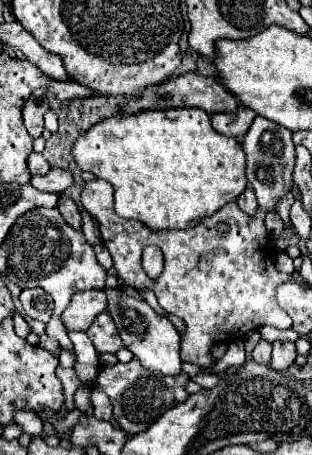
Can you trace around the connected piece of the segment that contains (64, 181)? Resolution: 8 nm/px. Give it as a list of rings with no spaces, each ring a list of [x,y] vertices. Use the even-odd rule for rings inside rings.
[[[51,168],[49,174],[31,178],[31,186],[35,186],[37,190],[43,190],[43,192],[61,194],[71,184],[73,184],[73,174],[69,170],[63,170],[63,168]]]

